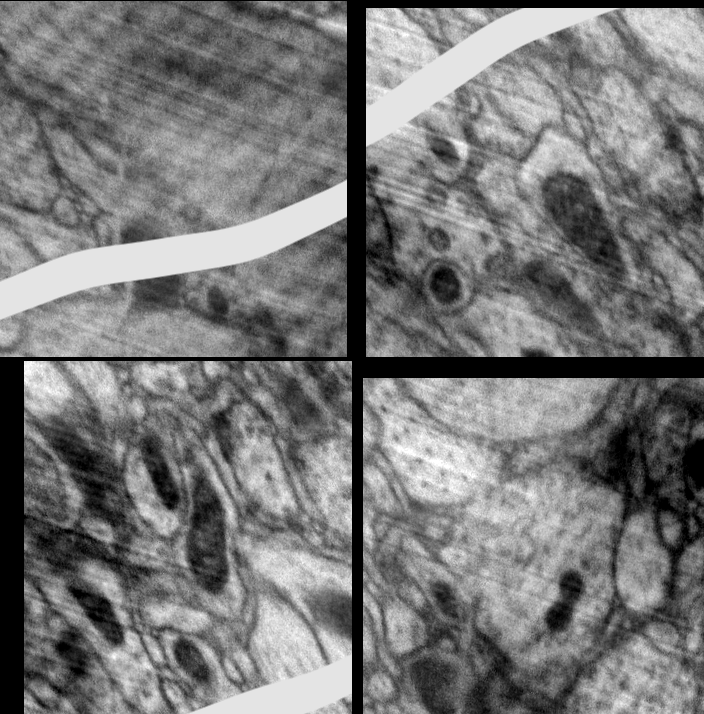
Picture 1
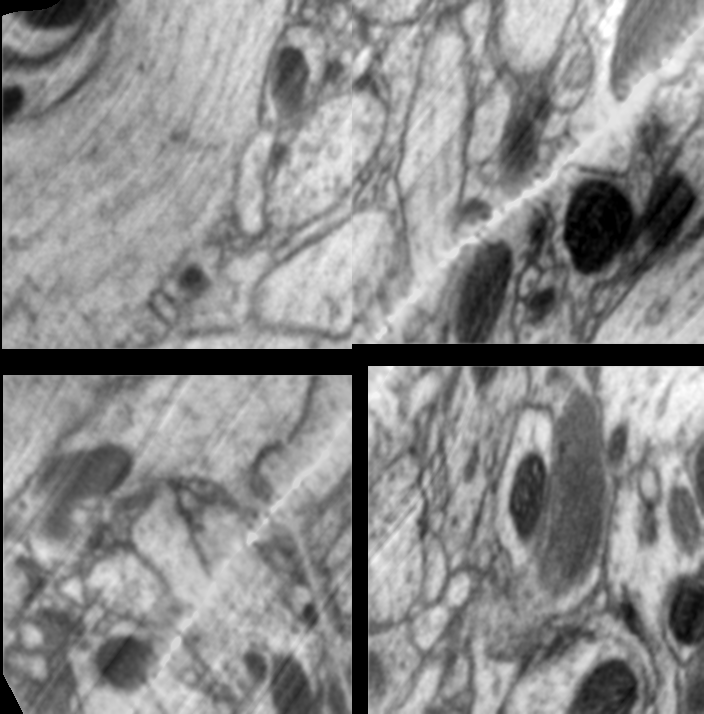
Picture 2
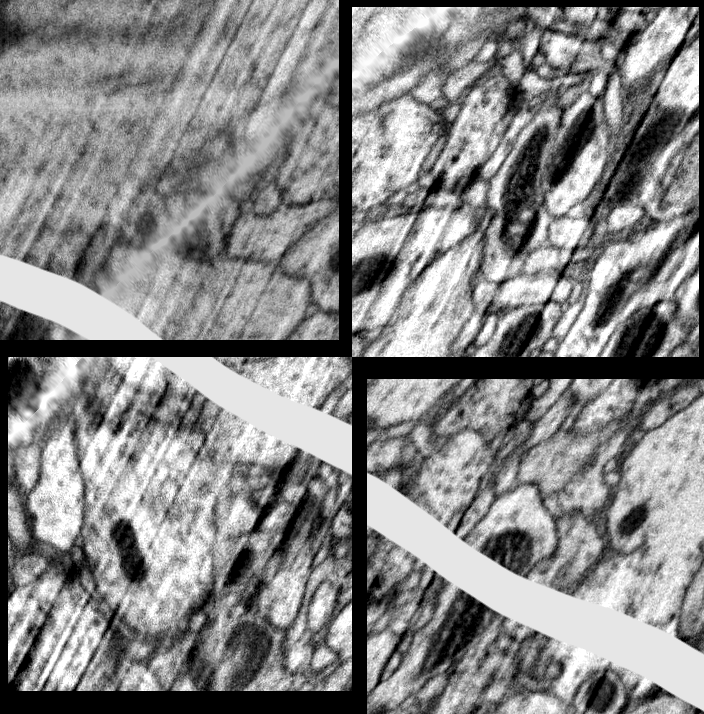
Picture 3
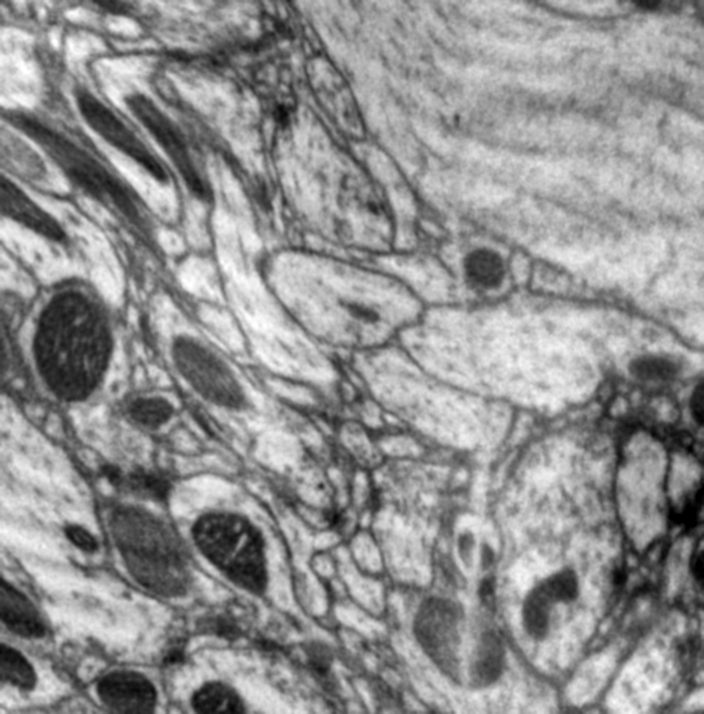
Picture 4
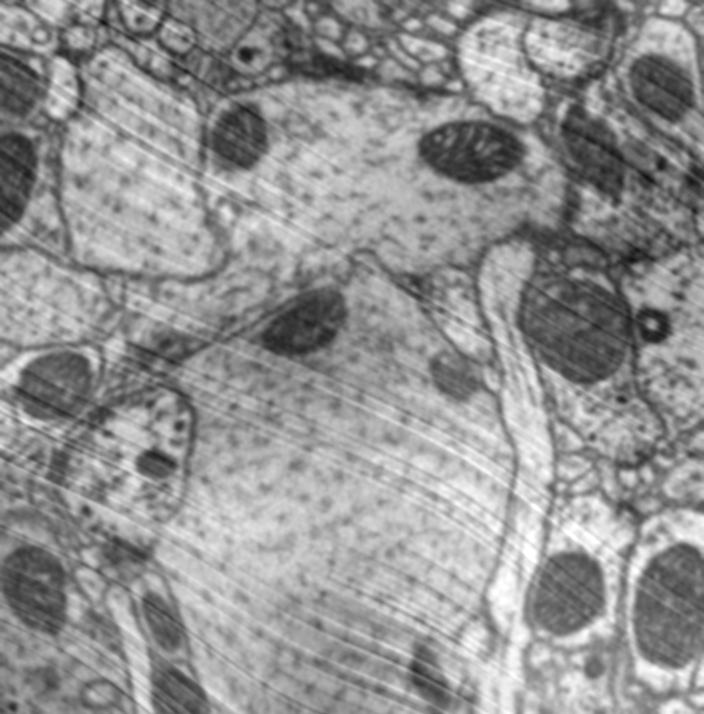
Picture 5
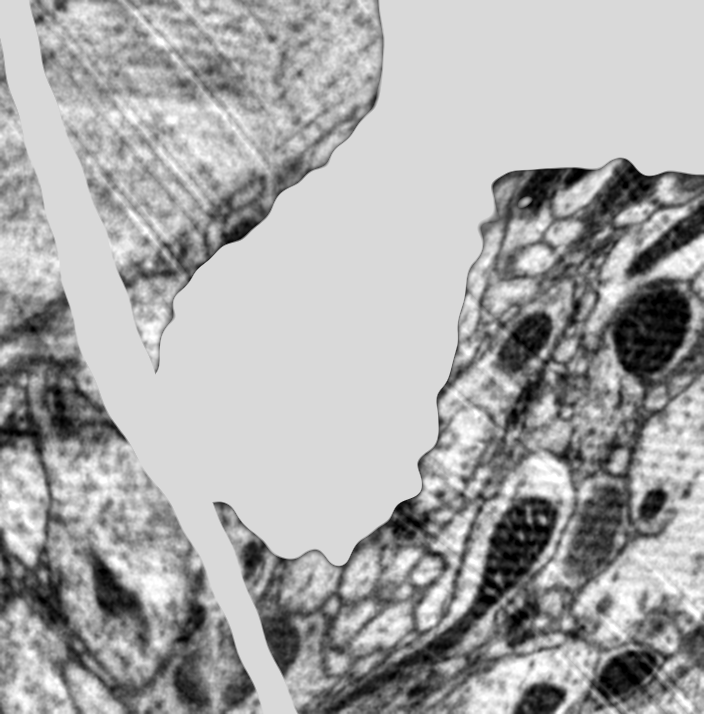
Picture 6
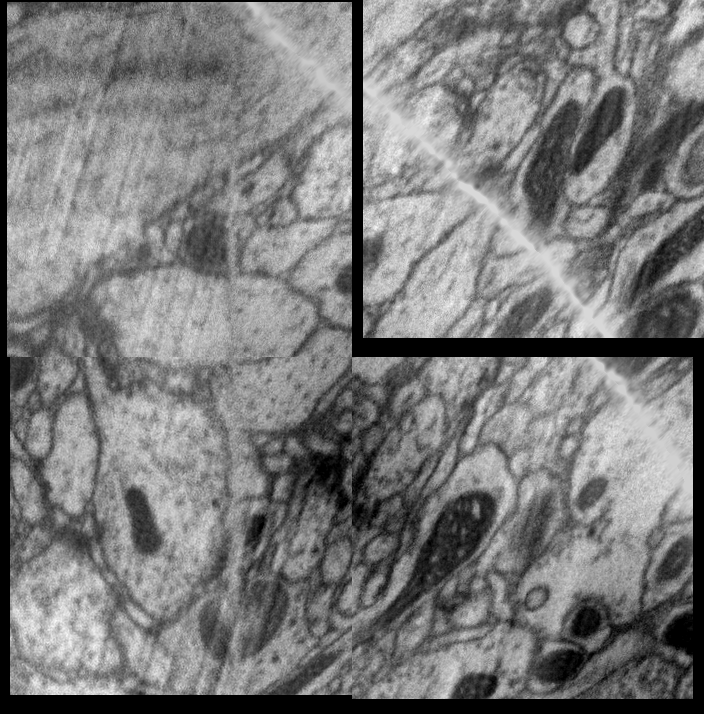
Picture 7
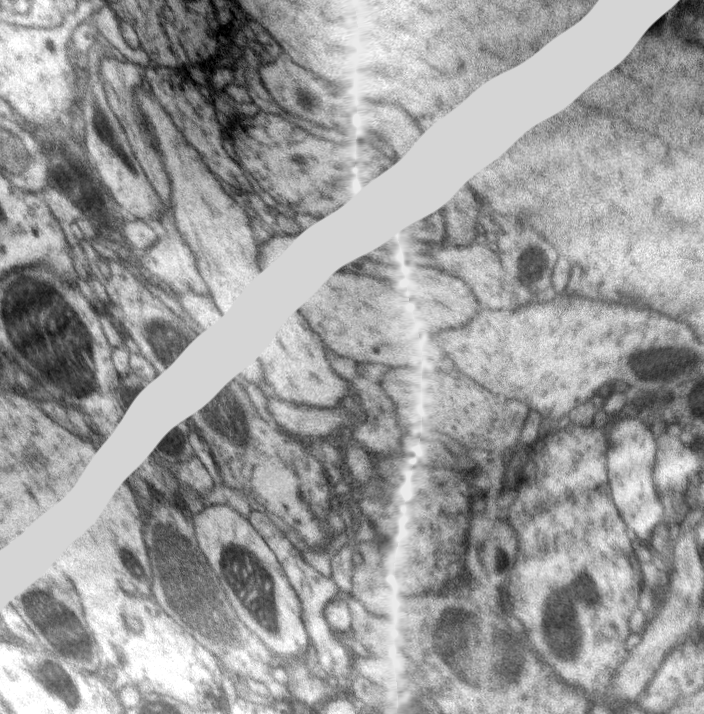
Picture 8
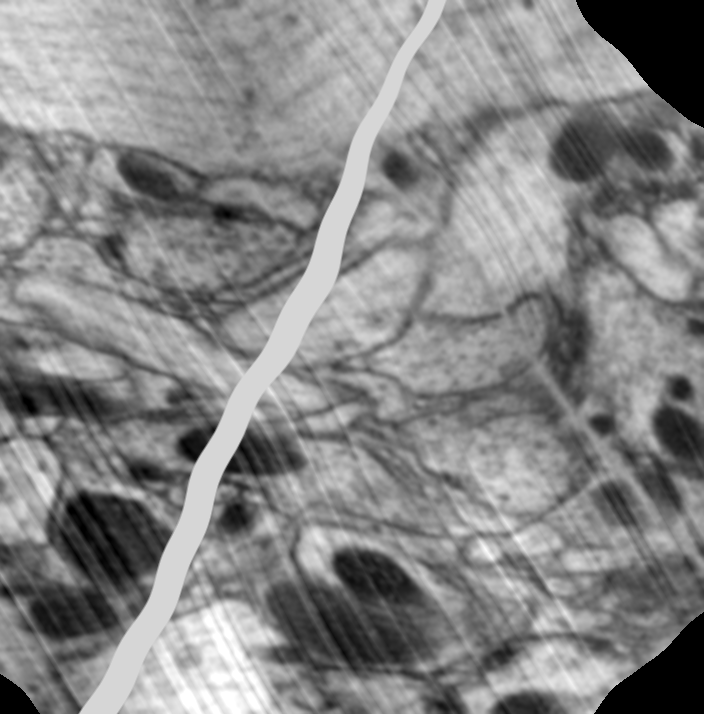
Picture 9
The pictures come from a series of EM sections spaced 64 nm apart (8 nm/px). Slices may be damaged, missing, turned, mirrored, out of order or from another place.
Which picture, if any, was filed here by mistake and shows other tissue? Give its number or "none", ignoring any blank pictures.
5

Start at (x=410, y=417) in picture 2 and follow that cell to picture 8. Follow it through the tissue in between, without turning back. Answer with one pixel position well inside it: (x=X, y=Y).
(x=301, y=421)

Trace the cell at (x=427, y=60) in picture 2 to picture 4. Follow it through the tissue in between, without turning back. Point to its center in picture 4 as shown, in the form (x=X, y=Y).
(x=277, y=340)

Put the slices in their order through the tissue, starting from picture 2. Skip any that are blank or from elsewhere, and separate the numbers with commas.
2, 9, 8, 4, 6, 7, 3, 1

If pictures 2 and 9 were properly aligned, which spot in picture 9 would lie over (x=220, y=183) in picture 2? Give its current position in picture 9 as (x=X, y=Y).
(x=276, y=167)

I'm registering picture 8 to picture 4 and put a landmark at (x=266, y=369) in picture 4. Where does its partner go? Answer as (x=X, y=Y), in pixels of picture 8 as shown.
(x=270, y=394)

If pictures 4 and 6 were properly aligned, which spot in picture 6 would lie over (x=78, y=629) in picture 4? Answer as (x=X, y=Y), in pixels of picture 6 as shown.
(x=671, y=601)

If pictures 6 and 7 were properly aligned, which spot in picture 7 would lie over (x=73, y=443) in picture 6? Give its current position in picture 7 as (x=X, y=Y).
(x=128, y=403)

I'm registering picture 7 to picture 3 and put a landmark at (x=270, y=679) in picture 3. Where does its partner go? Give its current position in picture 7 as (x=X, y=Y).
(x=286, y=638)

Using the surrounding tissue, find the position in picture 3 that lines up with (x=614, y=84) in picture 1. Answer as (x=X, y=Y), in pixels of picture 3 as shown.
(x=469, y=440)

